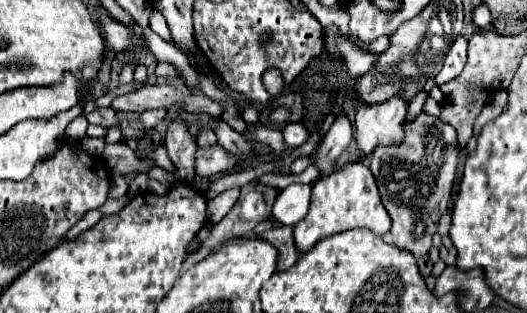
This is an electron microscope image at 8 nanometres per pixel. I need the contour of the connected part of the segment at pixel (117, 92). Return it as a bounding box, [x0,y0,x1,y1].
[96,82,137,108]

